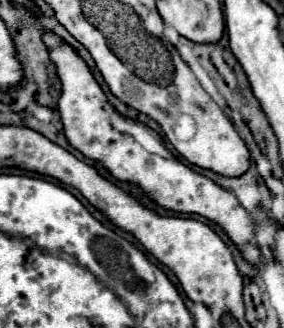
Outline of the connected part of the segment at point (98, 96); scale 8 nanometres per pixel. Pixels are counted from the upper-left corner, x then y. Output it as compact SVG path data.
M52 32L44 34L44 44L50 50L50 58L56 64L58 78L62 82L62 96L58 100L58 110L66 124L68 142L74 144L74 148L80 150L86 158L100 162L114 178L122 182L138 184L144 190L144 194L150 196L156 204L174 212L200 214L216 222L230 236L230 240L240 246L244 258L250 264L260 266L260 250L250 240L252 230L254 230L254 218L240 206L238 198L232 192L222 190L210 178L194 172L192 168L182 164L178 158L174 156L162 158L158 154L150 154L130 134L116 130L110 122L108 110L104 108L108 100L100 84L94 80L86 62L74 52L74 48L70 48L64 40L60 40Z

